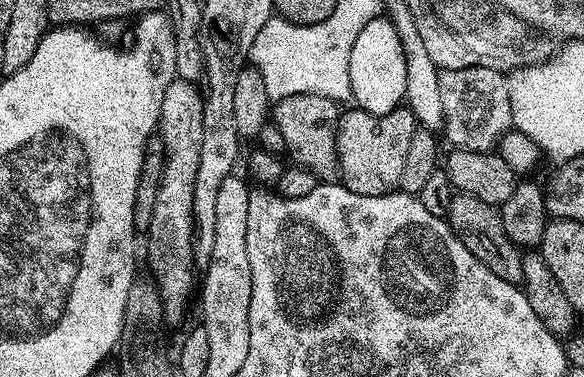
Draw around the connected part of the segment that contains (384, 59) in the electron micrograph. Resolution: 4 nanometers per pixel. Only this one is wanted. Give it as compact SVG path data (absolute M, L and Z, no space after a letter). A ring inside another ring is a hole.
M388 18L372 20L359 32L352 47L351 62L352 103L372 116L385 116L402 107L407 86L407 62L395 26Z

